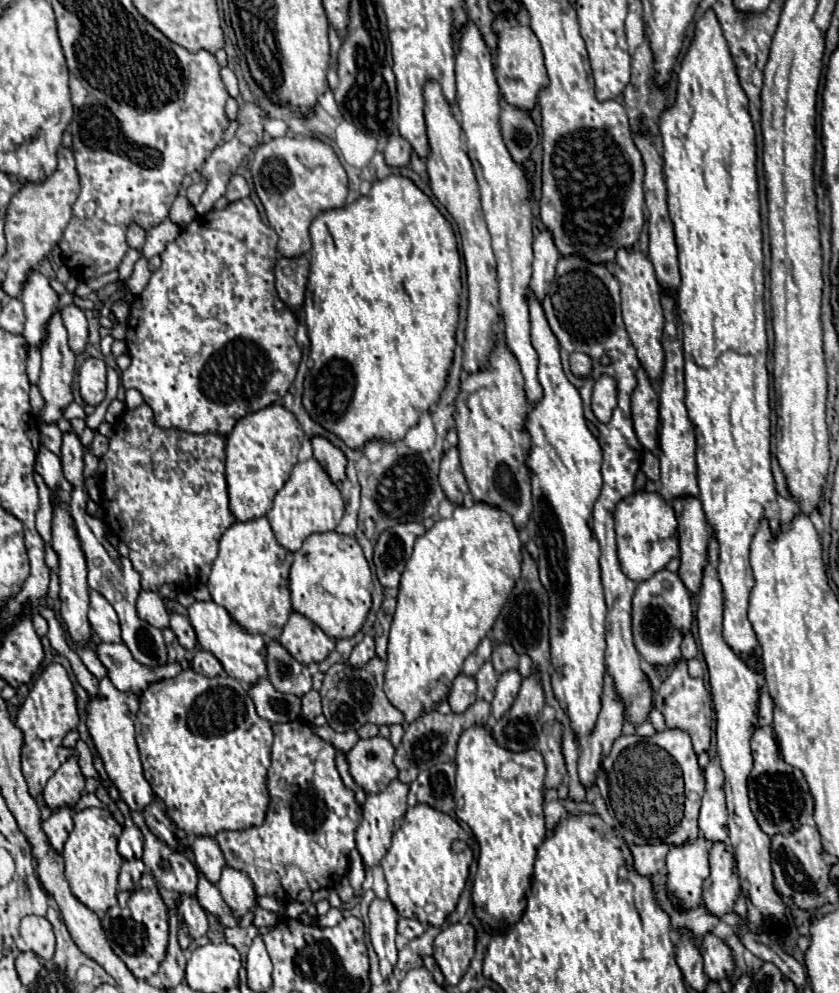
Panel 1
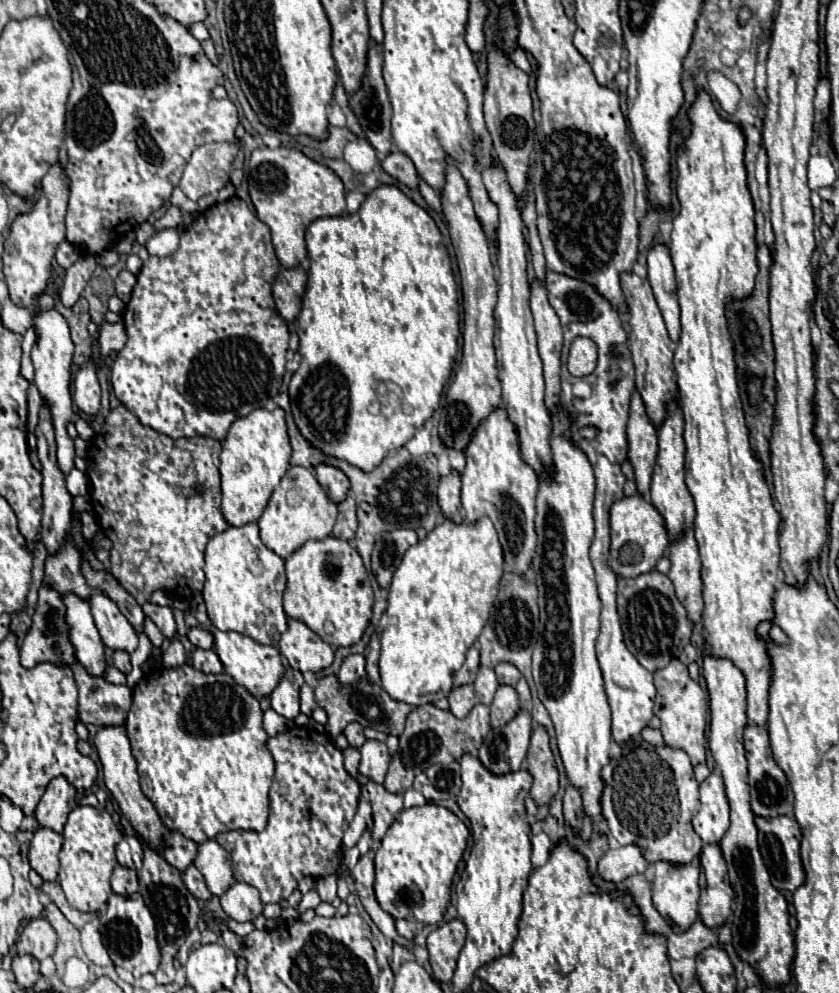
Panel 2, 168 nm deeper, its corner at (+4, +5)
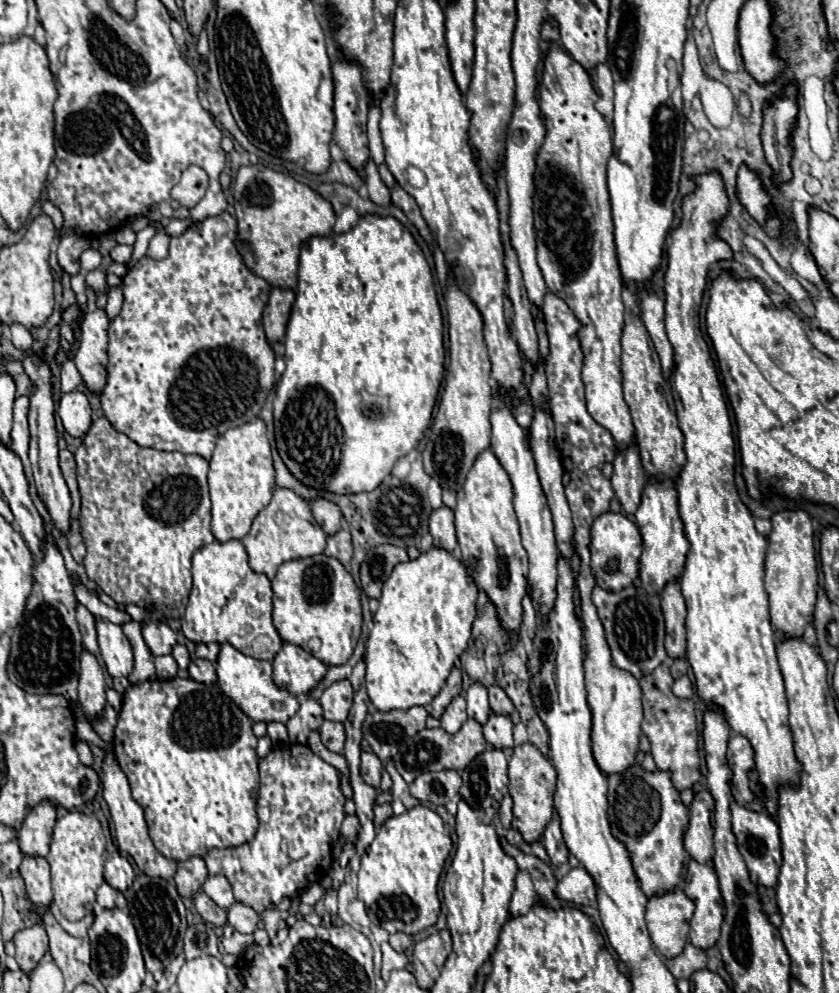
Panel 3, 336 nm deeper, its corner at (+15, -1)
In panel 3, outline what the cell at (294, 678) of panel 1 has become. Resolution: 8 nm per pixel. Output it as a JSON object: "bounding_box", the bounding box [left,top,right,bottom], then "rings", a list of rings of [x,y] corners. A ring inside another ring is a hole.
{"bounding_box":[268,721,288,743],"rings":[[[270,721],[268,723],[268,735],[270,735],[272,743],[286,743],[288,741],[288,729],[284,723]]]}

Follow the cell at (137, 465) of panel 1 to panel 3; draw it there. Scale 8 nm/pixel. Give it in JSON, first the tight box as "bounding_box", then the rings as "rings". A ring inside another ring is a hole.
{"bounding_box":[74,417,214,619],"rings":[[[106,417],[92,423],[74,457],[82,495],[80,521],[88,549],[84,557],[88,579],[96,581],[102,591],[120,605],[134,603],[148,611],[156,611],[166,619],[182,619],[192,589],[192,555],[214,541],[210,529],[212,503],[206,483],[208,461],[196,455],[140,447],[124,433],[116,431]]]}

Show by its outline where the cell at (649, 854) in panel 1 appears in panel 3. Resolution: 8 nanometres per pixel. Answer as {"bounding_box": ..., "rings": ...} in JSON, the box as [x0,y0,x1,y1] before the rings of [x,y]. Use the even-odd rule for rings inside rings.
{"bounding_box":[556,865,596,905],"rings":[[[578,865],[568,875],[564,875],[556,887],[556,893],[564,901],[574,901],[576,905],[596,905],[596,883],[590,873]]]}

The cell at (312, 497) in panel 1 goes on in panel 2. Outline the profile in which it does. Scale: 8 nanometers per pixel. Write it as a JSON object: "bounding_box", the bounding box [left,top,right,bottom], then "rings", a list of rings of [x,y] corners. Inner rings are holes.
{"bounding_box":[257,467,337,559],"rings":[[[289,467],[279,487],[273,491],[267,509],[257,521],[259,537],[267,549],[275,551],[281,559],[287,559],[303,543],[327,539],[335,525],[335,517],[337,517],[337,505],[329,501],[329,497],[317,483],[315,471],[305,467]]]}

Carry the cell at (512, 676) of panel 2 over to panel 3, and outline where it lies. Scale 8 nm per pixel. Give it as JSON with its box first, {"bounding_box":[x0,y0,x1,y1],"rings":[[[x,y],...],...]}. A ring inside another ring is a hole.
{"bounding_box":[488,685,514,715],"rings":[[[500,685],[488,687],[488,699],[490,699],[490,707],[494,713],[508,713],[510,715],[514,711],[512,701],[504,693],[504,689],[500,689]]]}

